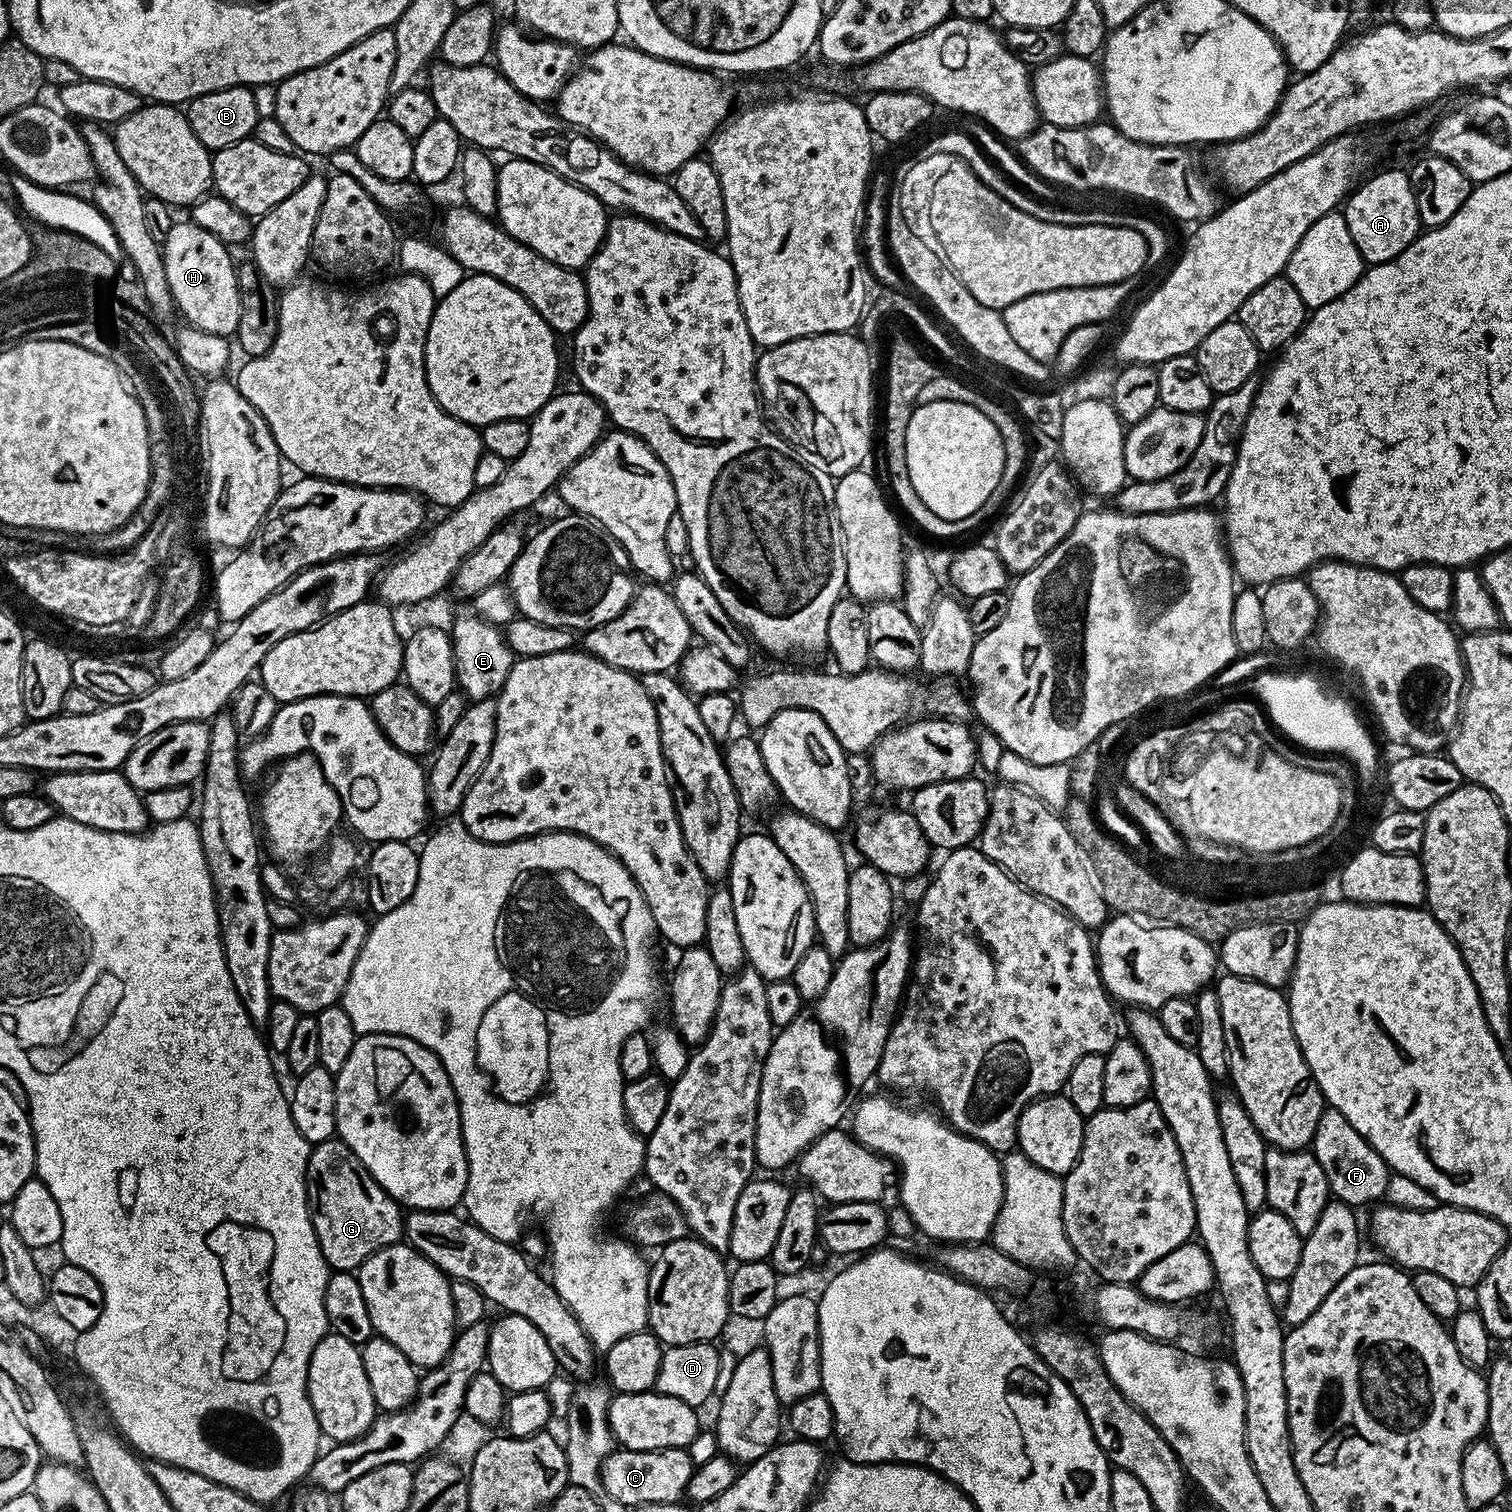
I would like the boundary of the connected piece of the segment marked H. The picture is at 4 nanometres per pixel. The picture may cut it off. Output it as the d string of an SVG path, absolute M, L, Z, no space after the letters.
M191 222L173 223L170 234L162 246L164 265L166 266L166 282L170 282L170 294L176 303L176 312L184 315L191 327L202 330L206 334L214 334L225 338L231 337L238 326L240 317L240 295L236 281L237 265L232 264L229 245L223 244L210 230L202 230L202 226Z

